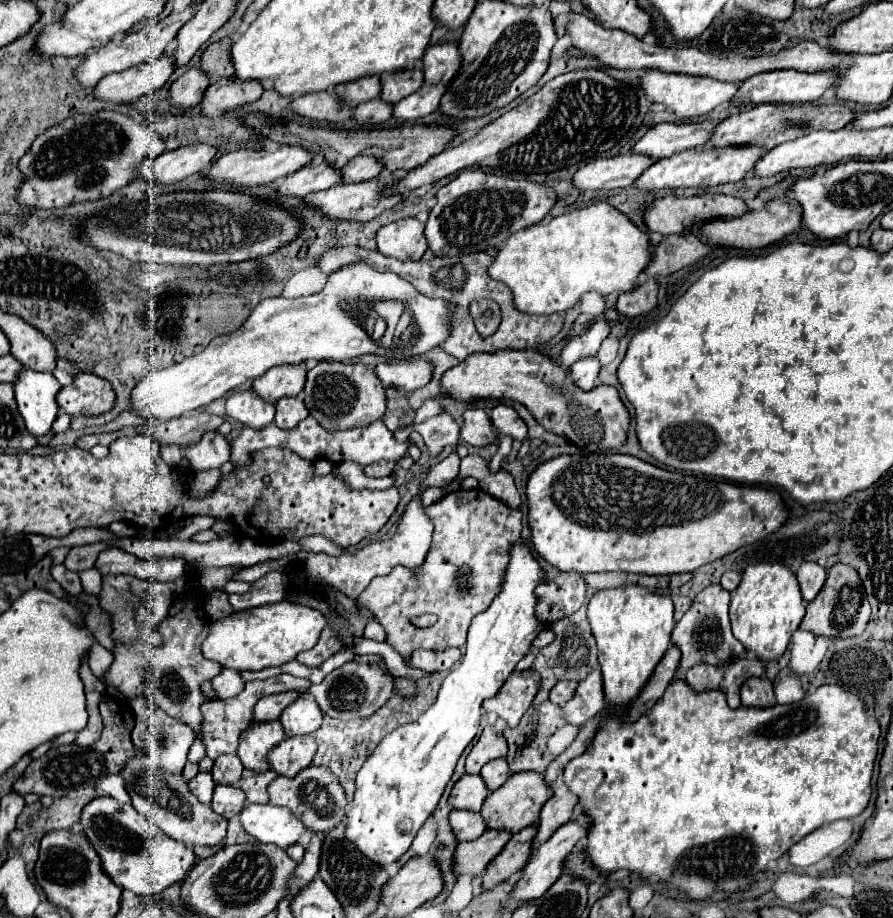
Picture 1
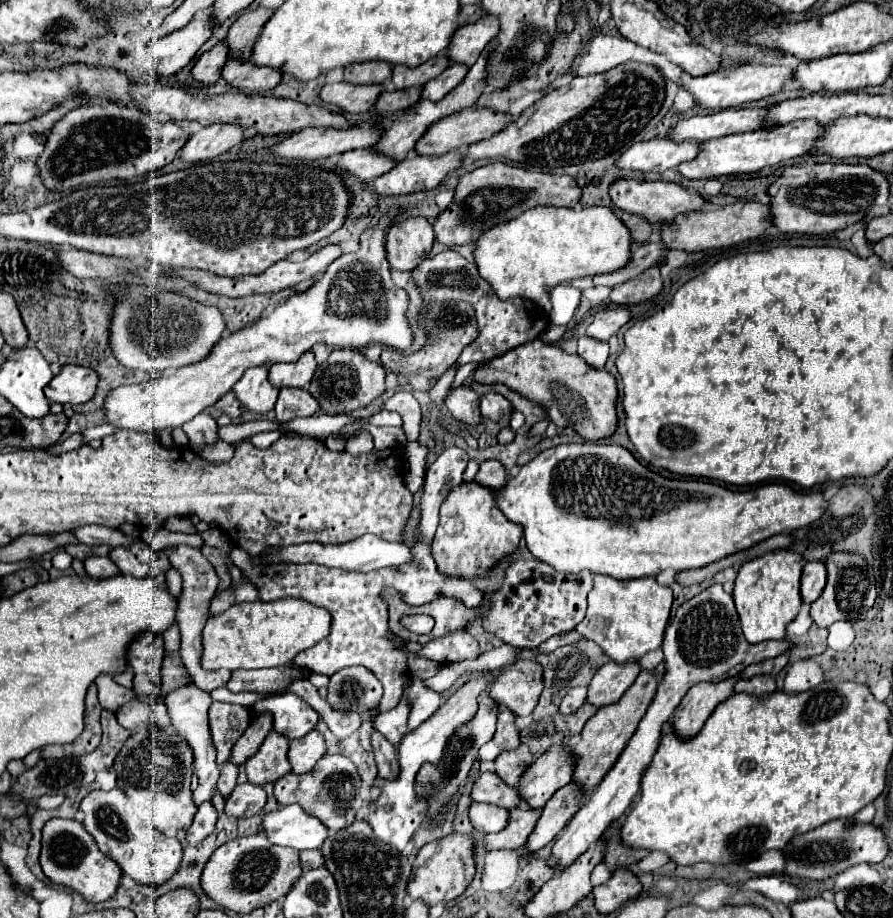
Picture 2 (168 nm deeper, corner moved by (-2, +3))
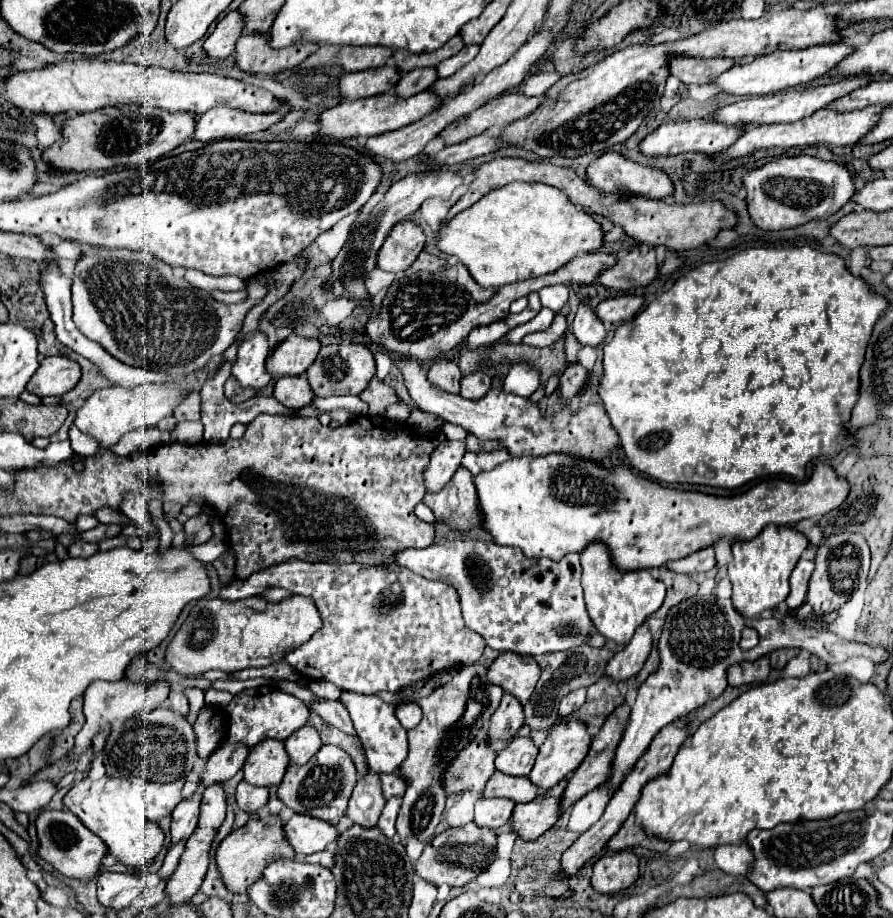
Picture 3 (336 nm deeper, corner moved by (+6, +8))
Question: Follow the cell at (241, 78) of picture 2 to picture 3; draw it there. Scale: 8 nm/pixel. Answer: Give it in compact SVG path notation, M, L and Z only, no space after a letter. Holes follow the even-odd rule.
M262 34L240 36L236 42L236 66L248 74L278 74L290 70L304 62L312 52L318 50L318 44L298 42L298 46L288 46L272 50Z

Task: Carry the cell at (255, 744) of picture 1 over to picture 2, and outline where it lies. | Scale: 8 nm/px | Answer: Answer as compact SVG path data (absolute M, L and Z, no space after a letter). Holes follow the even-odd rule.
M270 731L266 741L262 743L262 749L250 761L246 761L244 769L248 773L248 781L254 785L266 785L276 783L286 773L292 771L288 763L288 739Z

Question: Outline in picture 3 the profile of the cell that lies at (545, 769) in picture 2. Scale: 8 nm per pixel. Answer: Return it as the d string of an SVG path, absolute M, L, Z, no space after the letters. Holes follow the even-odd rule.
M570 720L570 722L560 722L556 724L544 744L538 748L538 758L534 762L534 768L532 772L528 774L530 782L534 782L542 792L548 790L550 786L556 786L562 778L566 778L570 772L574 772L580 762L584 760L584 756L588 754L588 748L590 748L590 736L586 732L586 726L582 722L576 722L576 720Z

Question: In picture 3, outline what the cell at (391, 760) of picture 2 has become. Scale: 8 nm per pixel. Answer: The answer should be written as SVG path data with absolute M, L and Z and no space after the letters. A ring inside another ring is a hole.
M398 772L382 774L380 782L382 782L382 792L384 792L386 798L390 798L390 796L402 796L404 790L406 790L406 782L398 776Z

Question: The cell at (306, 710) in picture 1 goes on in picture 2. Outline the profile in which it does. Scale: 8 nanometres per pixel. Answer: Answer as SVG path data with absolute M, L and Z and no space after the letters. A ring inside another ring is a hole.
M294 693L270 695L270 697L254 703L250 709L252 709L254 717L264 715L264 713L272 715L274 731L288 739L304 737L308 731L312 731L316 727L318 719L320 719L320 715L314 709L310 709L310 705L306 705L306 701L302 701Z

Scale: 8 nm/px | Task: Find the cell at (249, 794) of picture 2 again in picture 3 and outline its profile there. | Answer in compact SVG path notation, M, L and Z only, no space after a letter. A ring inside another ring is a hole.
M242 780L234 792L234 800L238 804L238 808L242 808L244 812L252 814L256 810L260 810L266 802L268 802L268 788L260 788L260 786L252 786L246 780Z

